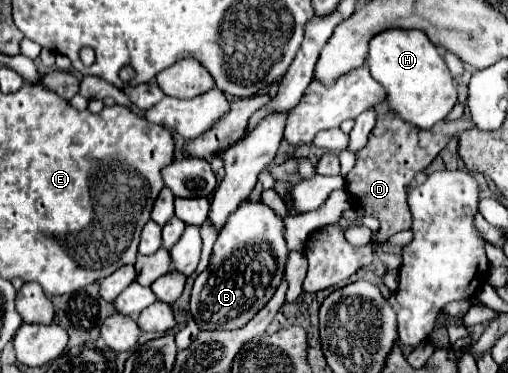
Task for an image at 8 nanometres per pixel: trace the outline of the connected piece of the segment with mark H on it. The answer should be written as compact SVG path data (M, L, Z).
M385 30L371 38L367 68L385 88L387 110L417 128L431 128L447 118L457 104L455 80L437 46L421 30Z

